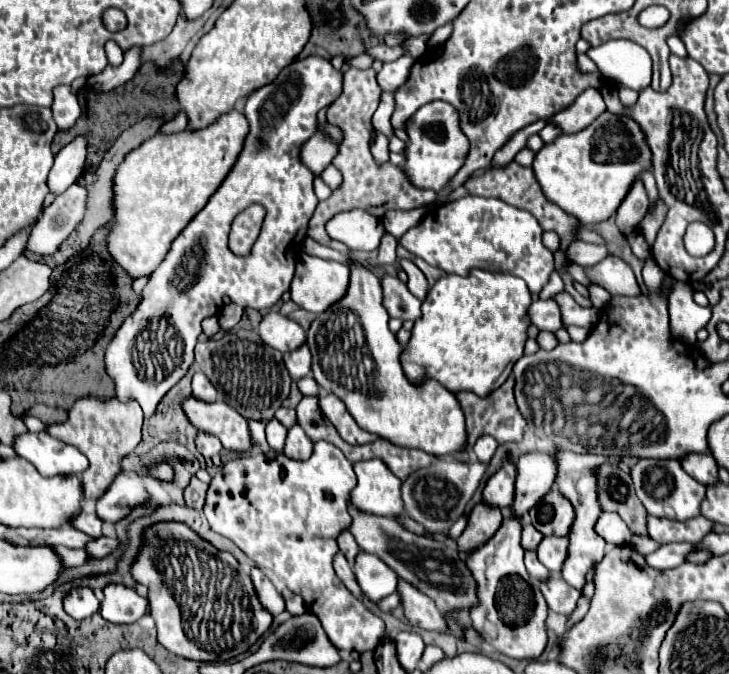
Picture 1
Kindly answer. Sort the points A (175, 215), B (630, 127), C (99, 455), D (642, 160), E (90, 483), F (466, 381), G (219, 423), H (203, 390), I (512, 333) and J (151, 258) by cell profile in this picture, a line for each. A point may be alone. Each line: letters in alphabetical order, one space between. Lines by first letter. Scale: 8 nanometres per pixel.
A J
B D
C E
F I
G
H

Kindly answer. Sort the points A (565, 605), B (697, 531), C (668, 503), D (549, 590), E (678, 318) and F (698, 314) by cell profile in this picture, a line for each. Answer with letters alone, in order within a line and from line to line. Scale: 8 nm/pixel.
A D
B
C
E F

